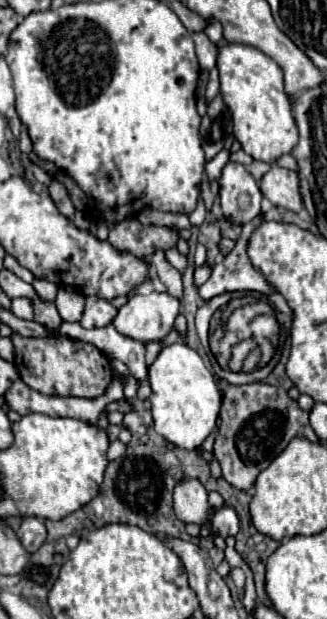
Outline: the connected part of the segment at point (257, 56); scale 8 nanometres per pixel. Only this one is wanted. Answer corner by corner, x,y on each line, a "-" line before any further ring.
225,42
225,44
219,44
217,70
219,70
219,80
221,80
219,94
233,116
233,136
241,142
243,150
251,154
255,160
269,162
269,164
275,162
279,156
289,154
293,146
297,144
297,126
291,114
289,98
285,96
285,90
283,90
283,70
279,68
279,64
253,46

